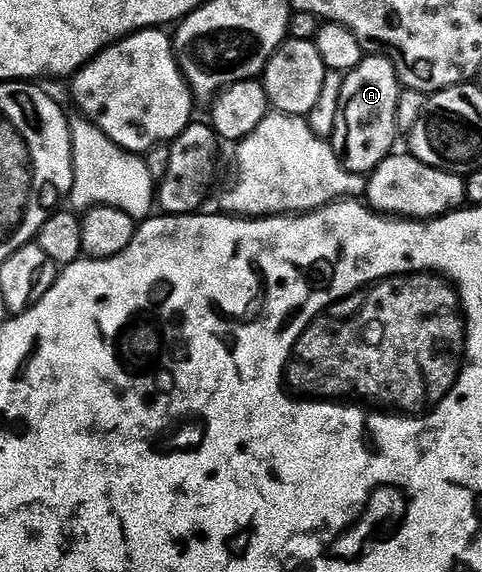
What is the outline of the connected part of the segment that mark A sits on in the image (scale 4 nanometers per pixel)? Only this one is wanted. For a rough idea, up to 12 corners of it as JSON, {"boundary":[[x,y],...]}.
{"boundary":[[363,56],[343,76],[334,154],[369,175],[395,152],[398,71]]}

